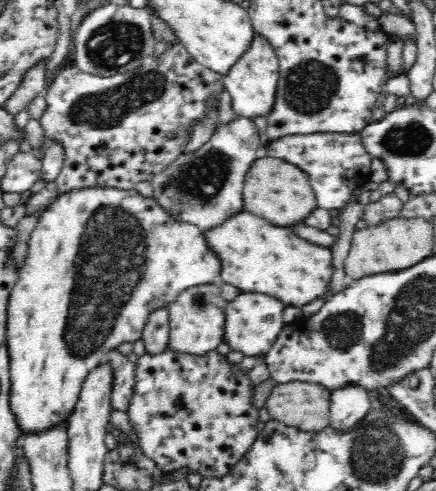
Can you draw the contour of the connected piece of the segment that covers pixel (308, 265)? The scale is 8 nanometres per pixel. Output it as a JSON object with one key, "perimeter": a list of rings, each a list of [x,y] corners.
{"perimeter":[[[241,211],[240,214],[227,217],[227,220],[219,226],[204,231],[203,236],[206,239],[207,248],[218,256],[221,264],[220,282],[238,287],[244,293],[270,295],[286,305],[300,308],[318,298],[328,297],[327,289],[334,270],[331,250],[298,237],[298,234],[292,232],[290,228],[272,226],[254,214]]]}

